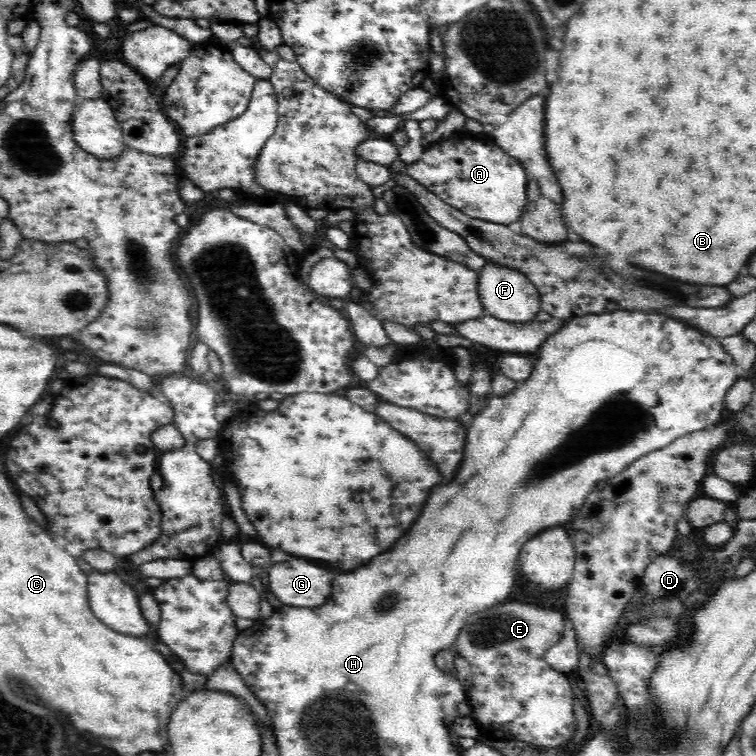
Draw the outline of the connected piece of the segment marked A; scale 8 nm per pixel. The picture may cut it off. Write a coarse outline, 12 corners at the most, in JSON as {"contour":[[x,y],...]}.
{"contour":[[468,131],[427,145],[405,166],[473,219],[509,225],[526,172]]}

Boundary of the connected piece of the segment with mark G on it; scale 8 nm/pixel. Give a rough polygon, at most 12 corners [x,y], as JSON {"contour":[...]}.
{"contour":[[291,558],[268,567],[268,590],[292,607],[324,604],[334,574]]}

